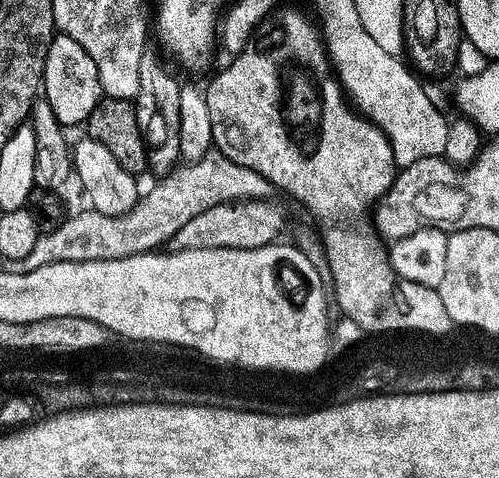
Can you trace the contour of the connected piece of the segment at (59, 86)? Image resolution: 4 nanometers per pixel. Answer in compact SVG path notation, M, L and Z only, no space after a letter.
M57 33L50 44L50 56L46 60L42 94L64 128L83 127L94 112L94 108L98 108L98 104L106 96L98 72L98 64L94 64L90 52L86 52L86 48L78 44L78 40L70 40L70 36Z

